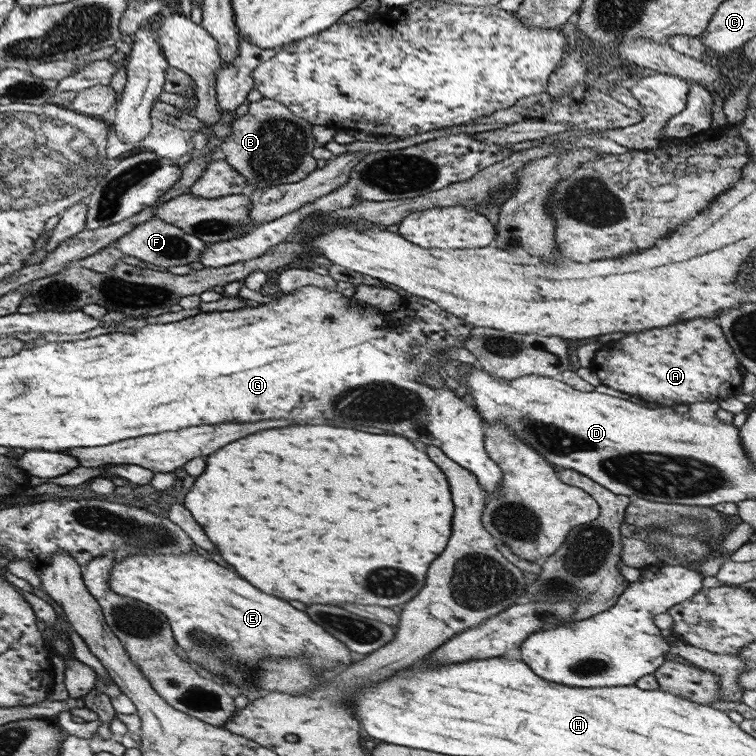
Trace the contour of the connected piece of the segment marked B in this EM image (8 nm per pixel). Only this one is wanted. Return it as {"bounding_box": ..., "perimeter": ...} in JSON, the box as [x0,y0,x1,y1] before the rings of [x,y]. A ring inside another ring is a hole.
{"bounding_box":[219,97,319,192],"perimeter":[[[261,97],[250,102],[233,119],[230,135],[221,139],[219,156],[243,176],[249,192],[303,180],[319,167],[310,155],[313,148],[315,139],[311,134],[311,124],[291,114],[283,104]]]}

